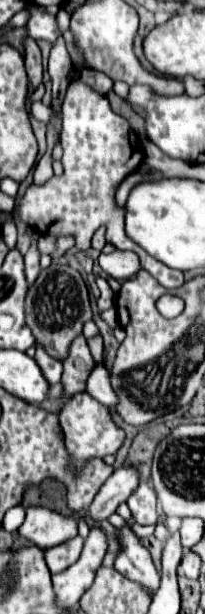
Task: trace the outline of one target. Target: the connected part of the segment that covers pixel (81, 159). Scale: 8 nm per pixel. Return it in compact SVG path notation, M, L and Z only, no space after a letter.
M71 83L63 101L63 131L61 131L61 145L63 145L63 177L53 177L45 185L31 185L19 205L19 217L37 229L39 233L47 235L75 235L77 249L87 251L91 247L91 237L99 225L107 227L107 243L117 249L127 249L139 255L141 267L151 273L165 289L175 289L185 283L183 273L169 269L167 265L155 261L147 255L145 249L131 243L123 229L123 209L115 205L115 189L117 185L133 173L141 161L143 153L139 149L139 141L131 125L111 111L109 99L91 91L83 83Z

